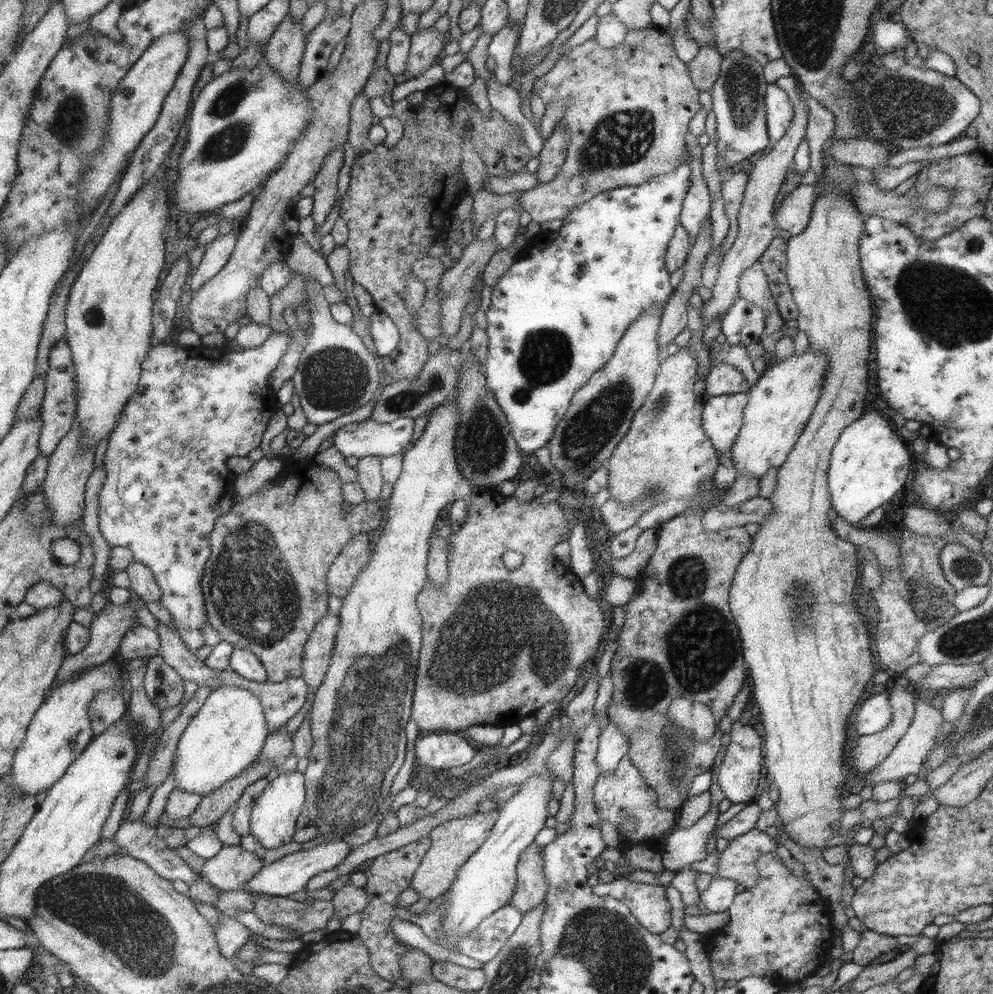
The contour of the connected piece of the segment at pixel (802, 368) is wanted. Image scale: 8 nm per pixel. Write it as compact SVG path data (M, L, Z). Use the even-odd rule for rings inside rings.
M809 348L801 355L795 355L793 352L786 360L768 360L768 364L757 382L748 389L749 398L742 411L741 429L737 433L737 439L731 443L729 454L731 454L733 466L735 466L736 476L745 476L745 478L753 476L753 478L759 479L769 468L781 466L809 421L816 401L819 399L823 377L827 370L829 370L829 362L826 357L818 351L813 353Z

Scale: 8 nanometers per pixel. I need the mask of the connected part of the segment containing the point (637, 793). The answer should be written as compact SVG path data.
M627 756L618 763L613 773L598 776L592 787L592 800L601 821L607 821L615 827L621 825L626 819L634 821L632 834L628 836L628 841L633 844L642 844L646 839L667 832L677 819L674 812L658 808L656 793L644 782Z

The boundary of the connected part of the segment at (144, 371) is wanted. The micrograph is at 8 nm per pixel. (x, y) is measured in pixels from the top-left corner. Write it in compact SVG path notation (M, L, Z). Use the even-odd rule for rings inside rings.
M273 331L268 338L256 348L247 348L233 352L223 345L221 347L209 348L207 346L185 348L180 345L165 346L165 344L157 344L154 348L150 348L147 357L141 362L140 382L137 384L137 390L129 396L128 402L125 404L124 411L120 416L120 420L115 424L115 428L111 430L108 438L108 448L104 453L102 460L105 477L101 483L101 489L97 491L97 510L99 510L99 530L101 536L105 539L106 544L111 548L121 546L127 548L131 557L135 562L141 562L143 566L147 566L153 574L153 578L157 586L161 589L160 604L169 610L171 618L173 618L174 628L179 632L179 638L183 640L183 644L187 646L187 650L194 654L197 648L203 646L203 637L201 637L201 628L208 620L203 605L203 593L201 593L201 575L203 574L204 564L207 557L210 556L209 534L213 528L216 518L221 514L225 514L233 505L233 496L236 495L235 489L231 481L236 477L230 469L225 466L227 458L242 457L251 450L258 448L261 434L265 430L271 415L282 408L272 397L272 389L268 385L269 375L279 363L279 359L288 348L289 335L283 335Z

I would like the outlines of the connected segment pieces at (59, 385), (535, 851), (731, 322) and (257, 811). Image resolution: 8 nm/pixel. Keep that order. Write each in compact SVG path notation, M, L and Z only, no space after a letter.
M56 341L47 356L47 372L44 378L44 397L40 407L41 430L39 431L39 455L48 457L57 446L59 439L63 438L67 431L74 425L75 398L75 366L71 360L71 354L66 341Z
M531 843L519 856L516 868L516 888L510 905L521 914L544 902L547 884L543 876L542 848Z
M738 297L722 314L721 341L723 344L743 347L758 343L764 334L765 324L764 309Z
M296 770L290 773L279 774L277 778L273 778L273 780L265 786L262 794L254 801L250 815L250 834L259 842L261 849L271 850L271 848L277 848L281 846L281 844L287 844L292 840L296 830L296 819L303 813L304 799L304 777Z

